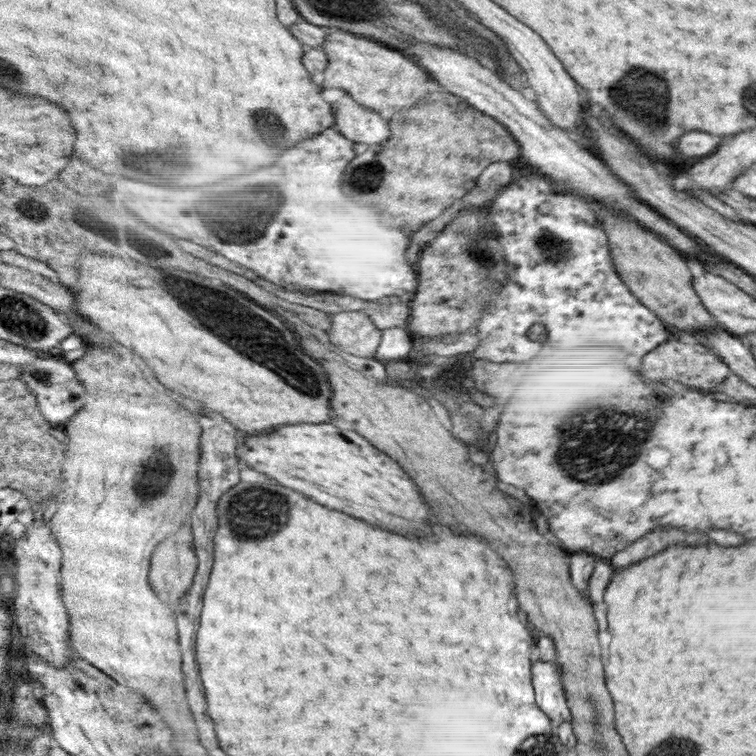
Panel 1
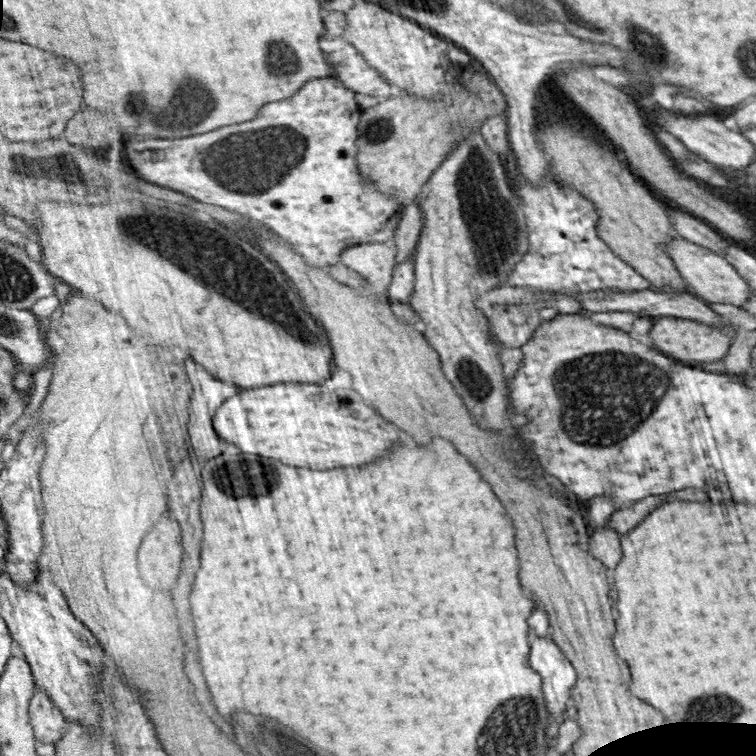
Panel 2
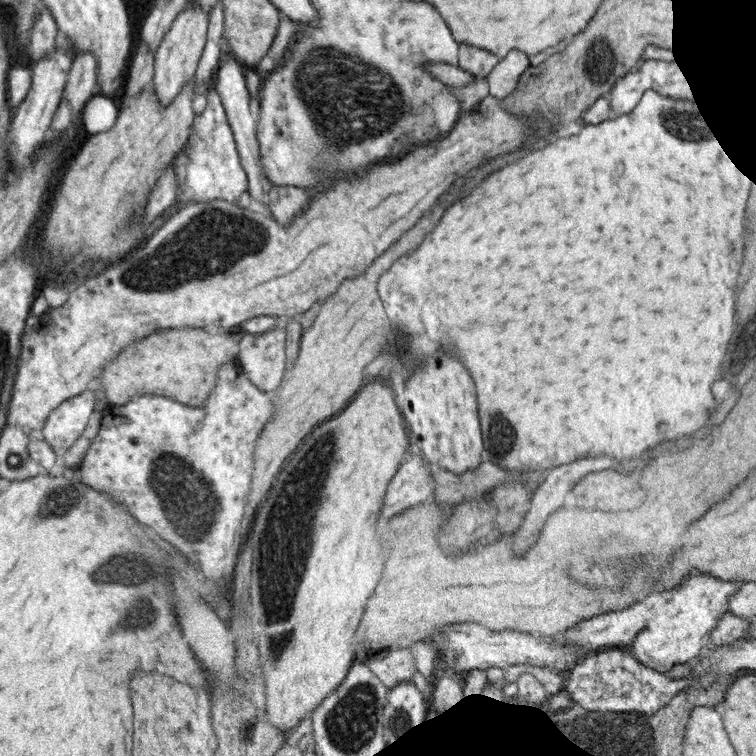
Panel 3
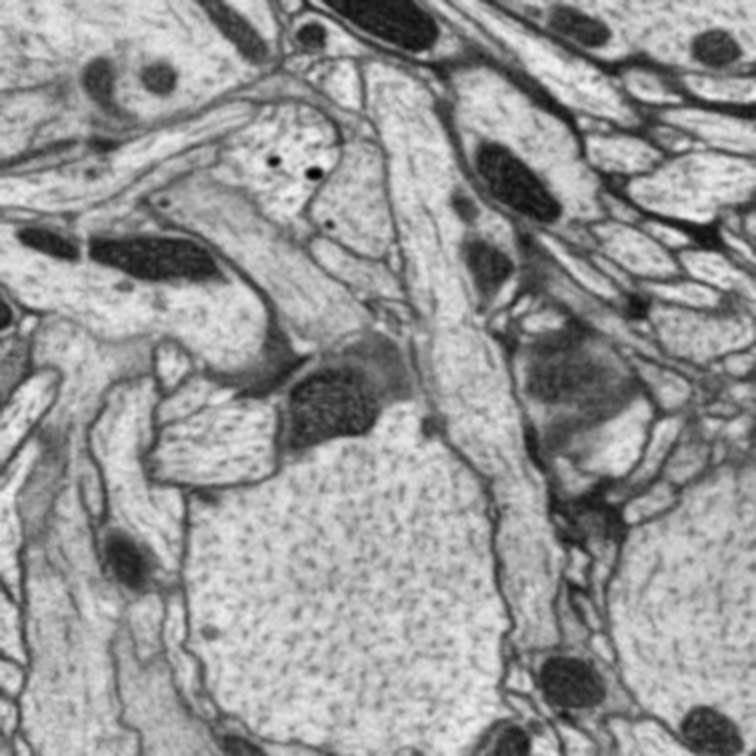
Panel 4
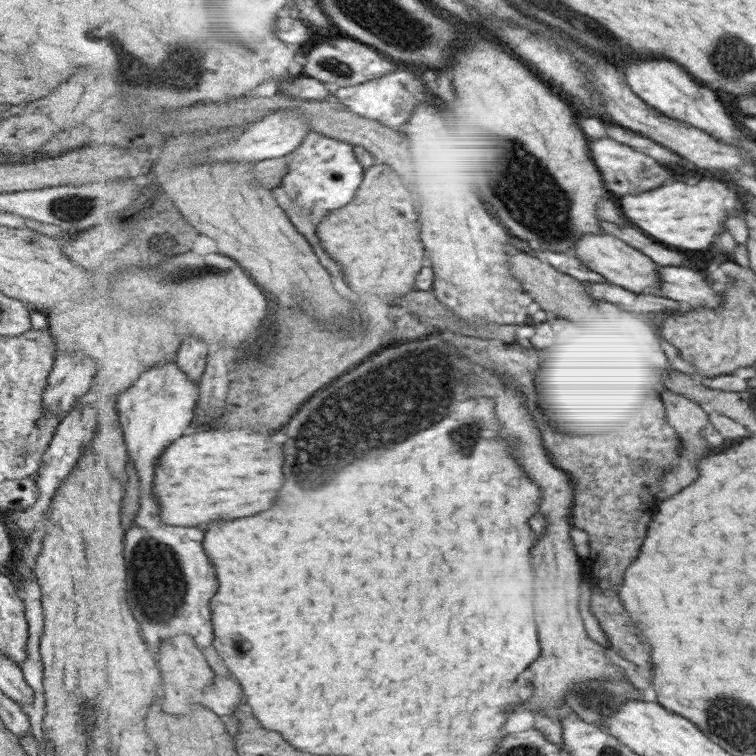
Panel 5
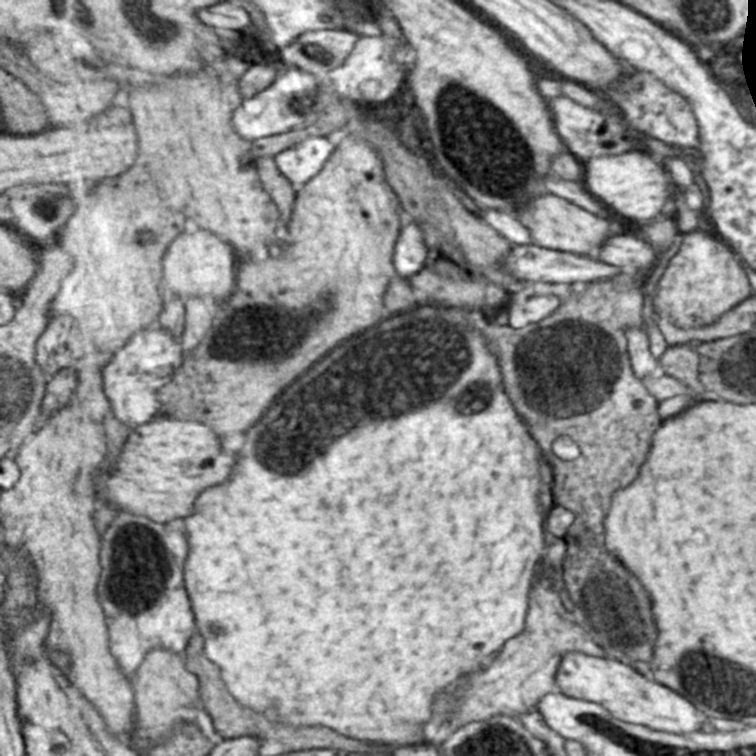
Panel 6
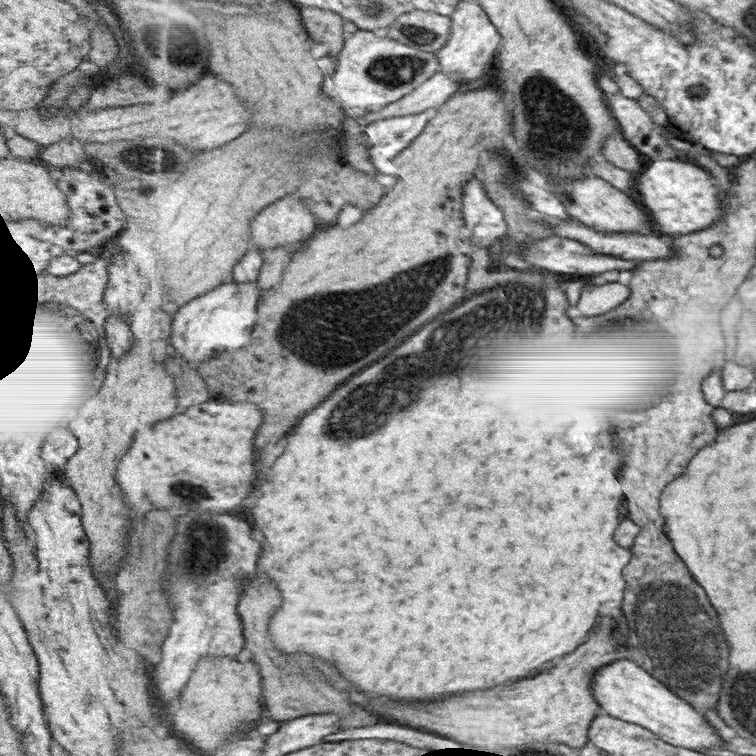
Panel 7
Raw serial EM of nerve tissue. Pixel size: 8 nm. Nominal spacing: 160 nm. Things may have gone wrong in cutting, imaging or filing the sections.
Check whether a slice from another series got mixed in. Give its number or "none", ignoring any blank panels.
none

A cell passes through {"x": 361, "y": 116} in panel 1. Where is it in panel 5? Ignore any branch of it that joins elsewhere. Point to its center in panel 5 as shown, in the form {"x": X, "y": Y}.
{"x": 392, "y": 99}

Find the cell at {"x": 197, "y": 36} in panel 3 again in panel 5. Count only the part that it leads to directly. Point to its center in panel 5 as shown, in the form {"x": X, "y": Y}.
{"x": 622, "y": 265}

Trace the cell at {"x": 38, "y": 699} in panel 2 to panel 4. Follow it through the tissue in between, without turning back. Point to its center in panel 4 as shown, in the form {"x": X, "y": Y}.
{"x": 8, "y": 678}

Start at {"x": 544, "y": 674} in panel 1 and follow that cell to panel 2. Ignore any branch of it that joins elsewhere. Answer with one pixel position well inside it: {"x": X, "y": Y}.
{"x": 560, "y": 677}

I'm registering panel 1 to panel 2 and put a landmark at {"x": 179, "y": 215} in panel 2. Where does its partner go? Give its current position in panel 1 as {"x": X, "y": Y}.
{"x": 182, "y": 261}

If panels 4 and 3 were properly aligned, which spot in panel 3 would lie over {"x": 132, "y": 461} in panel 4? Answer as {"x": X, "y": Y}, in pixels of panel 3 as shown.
{"x": 471, "y": 515}

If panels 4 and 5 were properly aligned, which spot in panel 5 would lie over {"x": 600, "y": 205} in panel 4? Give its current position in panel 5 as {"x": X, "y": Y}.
{"x": 614, "y": 229}

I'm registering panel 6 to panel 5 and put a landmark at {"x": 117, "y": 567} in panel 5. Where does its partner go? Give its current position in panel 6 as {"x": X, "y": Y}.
{"x": 92, "y": 551}

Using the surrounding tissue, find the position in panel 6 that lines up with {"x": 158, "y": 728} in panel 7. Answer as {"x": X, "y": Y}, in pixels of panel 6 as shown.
{"x": 110, "y": 752}

